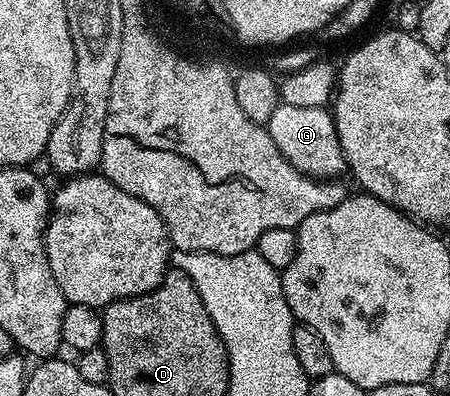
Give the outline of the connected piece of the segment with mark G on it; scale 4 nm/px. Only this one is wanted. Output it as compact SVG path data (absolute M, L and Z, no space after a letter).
M282 102L272 112L268 129L276 148L296 167L301 174L319 180L334 180L341 170L347 169L346 157L340 148L340 136L336 132L333 113L327 107L295 108L292 104Z

